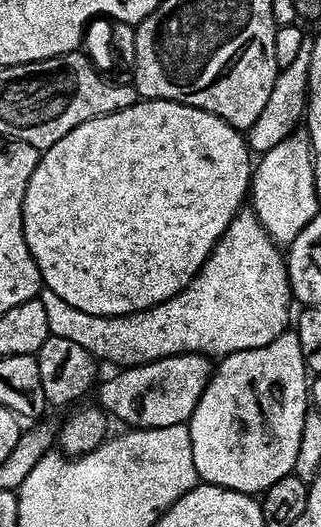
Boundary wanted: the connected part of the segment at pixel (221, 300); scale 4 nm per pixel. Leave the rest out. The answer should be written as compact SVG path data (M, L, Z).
M250 208L239 210L228 224L198 275L179 294L152 308L131 314L89 314L72 308L51 290L43 289L40 297L53 337L72 340L95 359L115 362L118 368L184 353L225 356L260 348L287 333L286 325L292 322L283 251Z

